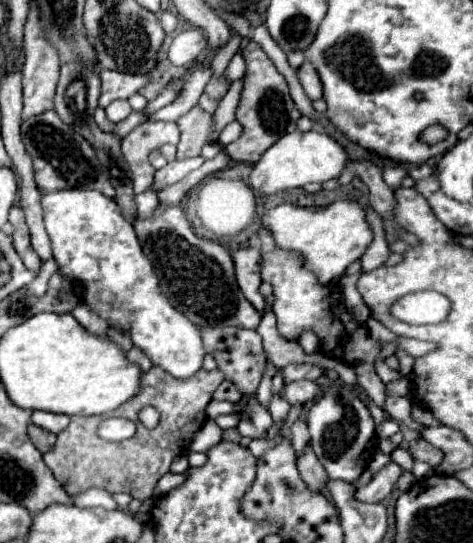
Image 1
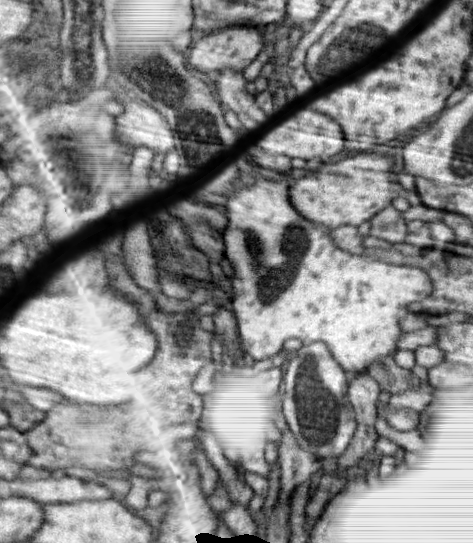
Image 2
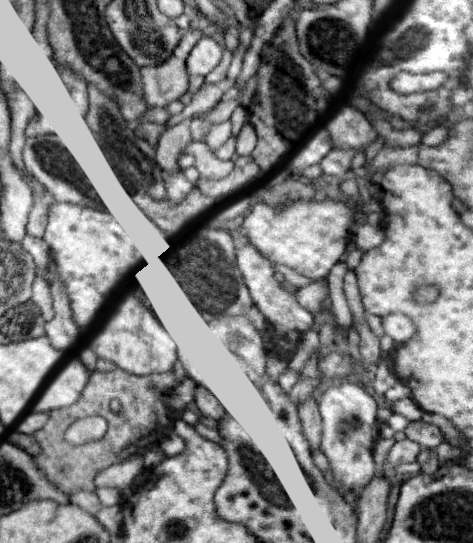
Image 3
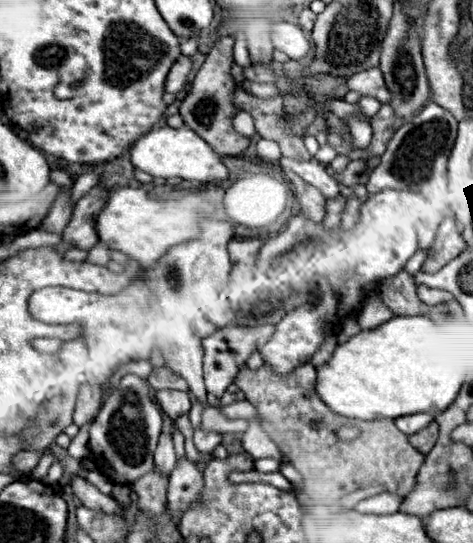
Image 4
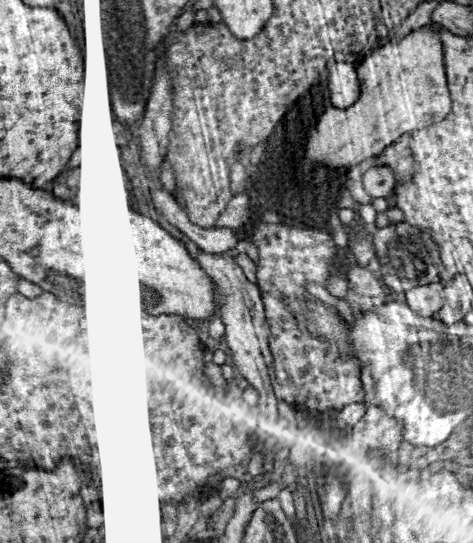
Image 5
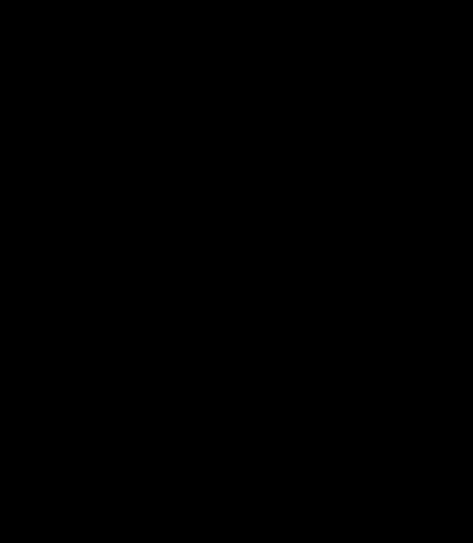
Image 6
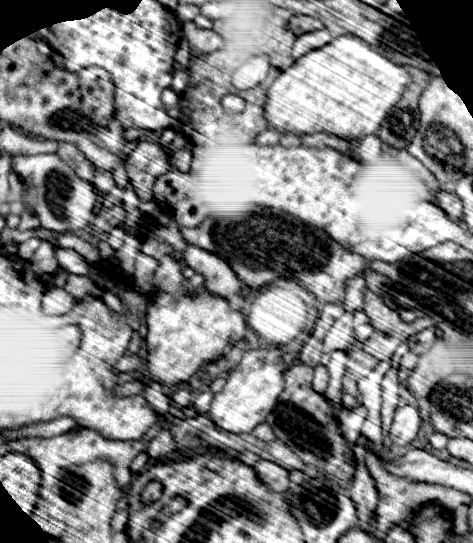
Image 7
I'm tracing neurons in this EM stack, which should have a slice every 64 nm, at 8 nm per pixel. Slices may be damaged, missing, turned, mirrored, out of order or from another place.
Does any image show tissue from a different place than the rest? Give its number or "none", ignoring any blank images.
5

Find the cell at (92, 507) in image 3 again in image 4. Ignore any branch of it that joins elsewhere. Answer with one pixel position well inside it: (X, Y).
(386, 503)

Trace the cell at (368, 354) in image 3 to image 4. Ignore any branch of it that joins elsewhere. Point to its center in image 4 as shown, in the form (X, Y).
(88, 402)

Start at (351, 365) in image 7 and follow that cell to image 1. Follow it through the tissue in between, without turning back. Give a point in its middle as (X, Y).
(193, 124)

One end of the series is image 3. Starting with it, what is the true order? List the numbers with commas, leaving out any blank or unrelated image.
3, 7, 1, 4, 2

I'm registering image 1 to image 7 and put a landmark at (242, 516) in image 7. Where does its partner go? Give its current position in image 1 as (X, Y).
(367, 64)

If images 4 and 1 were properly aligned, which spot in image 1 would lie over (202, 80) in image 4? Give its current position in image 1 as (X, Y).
(277, 84)

